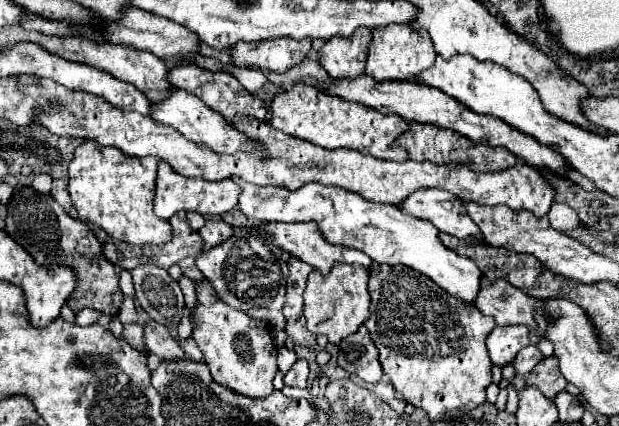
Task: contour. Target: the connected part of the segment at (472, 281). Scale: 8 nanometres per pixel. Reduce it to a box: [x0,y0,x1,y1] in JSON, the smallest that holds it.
[240,182,482,303]

